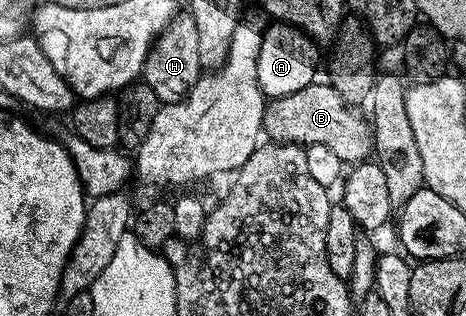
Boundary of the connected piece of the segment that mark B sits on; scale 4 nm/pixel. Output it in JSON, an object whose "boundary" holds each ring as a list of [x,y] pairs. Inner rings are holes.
{"boundary":[[[314,82],[268,103],[263,111],[263,132],[272,143],[327,145],[342,163],[364,163],[374,151],[374,133],[368,119],[358,112],[346,105],[330,84]]]}

